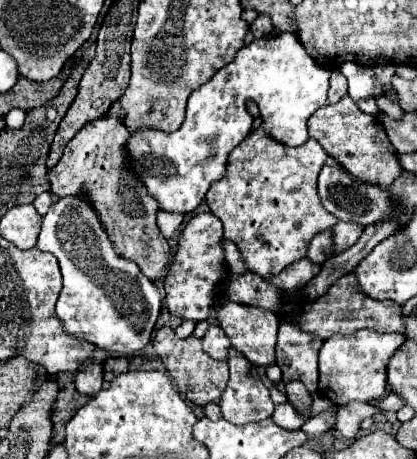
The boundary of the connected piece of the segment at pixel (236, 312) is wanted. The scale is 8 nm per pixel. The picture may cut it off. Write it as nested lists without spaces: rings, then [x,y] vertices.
[[[223,302],[215,306],[217,310],[217,320],[219,326],[225,330],[225,334],[229,336],[233,348],[237,352],[243,352],[243,356],[257,364],[257,366],[269,366],[275,362],[275,338],[277,338],[277,330],[279,330],[279,316],[257,308],[257,306],[243,306],[239,302]]]

